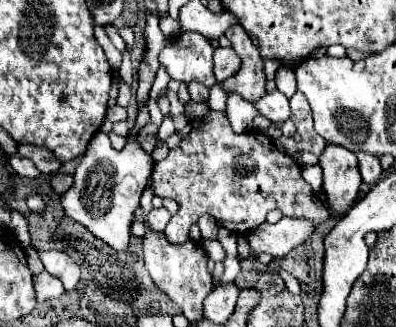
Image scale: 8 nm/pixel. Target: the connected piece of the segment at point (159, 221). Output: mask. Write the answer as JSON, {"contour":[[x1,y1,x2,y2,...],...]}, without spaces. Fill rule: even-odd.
{"contour":[[160,207,160,209,152,209,148,215,146,215,146,223,152,231,164,231,164,227,168,225,170,221,170,213,168,209]]}

